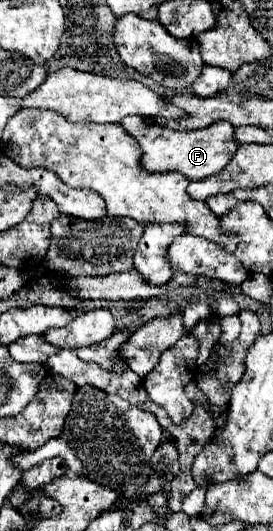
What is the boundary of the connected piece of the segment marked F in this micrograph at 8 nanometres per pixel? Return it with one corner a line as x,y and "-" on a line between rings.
131,114
121,120
121,126
125,128
125,132
129,136
133,136
139,142
139,146
143,150
141,166
143,166
143,170
147,170
151,174
181,172
187,180
203,180
203,178
219,174
229,164
229,160
233,158
233,154
237,150
237,144
233,140
235,128
227,120
213,122
211,126
201,128
201,130
181,132
181,130
171,130
167,126
153,124
149,118

